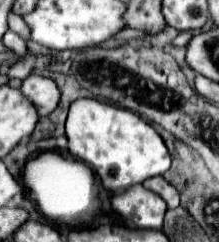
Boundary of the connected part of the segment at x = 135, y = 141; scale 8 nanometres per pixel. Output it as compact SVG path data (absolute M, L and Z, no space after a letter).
M79 98L71 104L67 116L69 152L97 172L105 190L121 192L147 178L165 174L171 166L171 156L163 138L141 116L131 110L117 108L95 98Z

